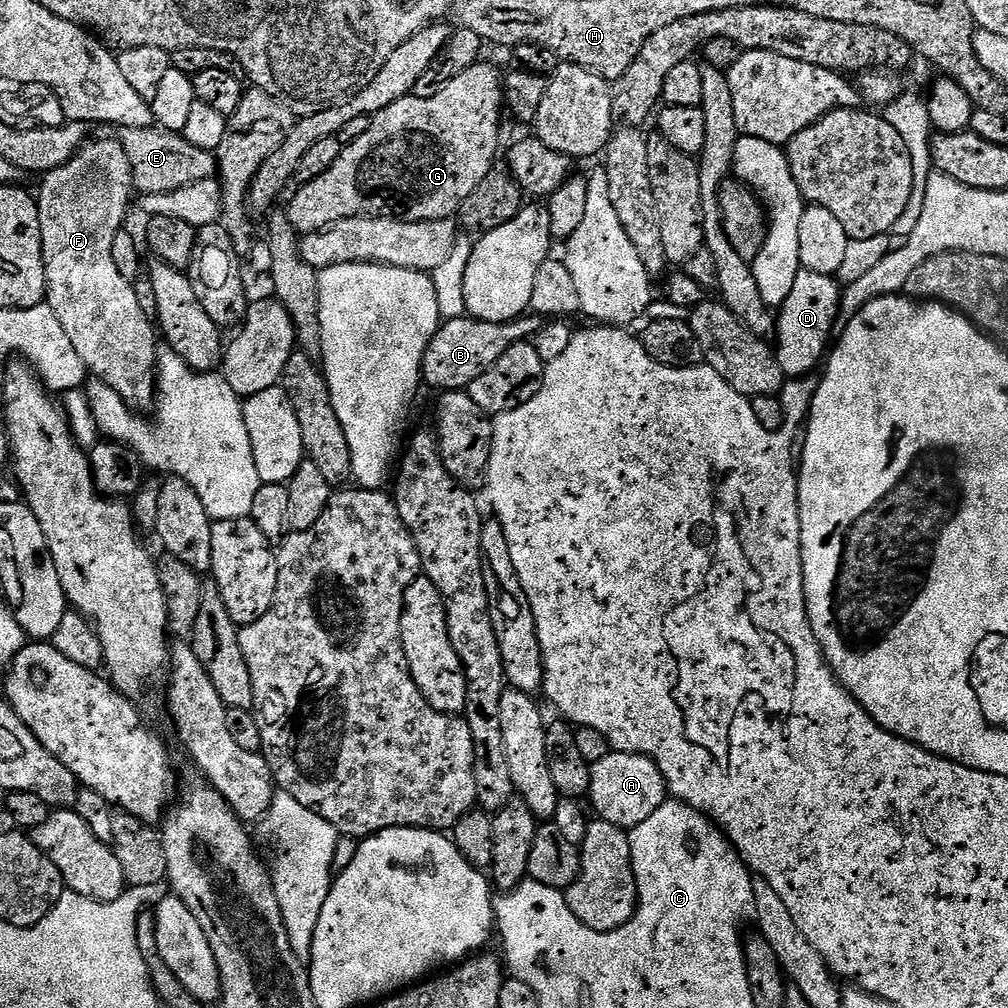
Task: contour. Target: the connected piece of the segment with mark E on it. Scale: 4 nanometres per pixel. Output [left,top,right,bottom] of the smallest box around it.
[122,126,218,196]

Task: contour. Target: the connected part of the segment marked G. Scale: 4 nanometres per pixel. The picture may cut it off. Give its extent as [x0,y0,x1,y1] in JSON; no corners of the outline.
[286,62,505,234]

